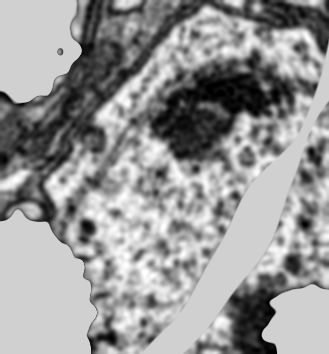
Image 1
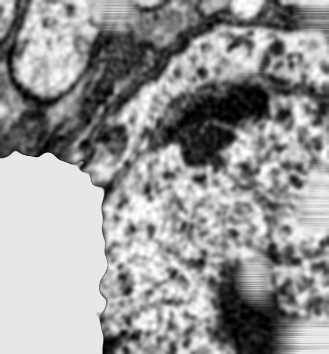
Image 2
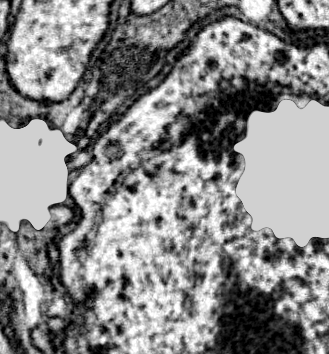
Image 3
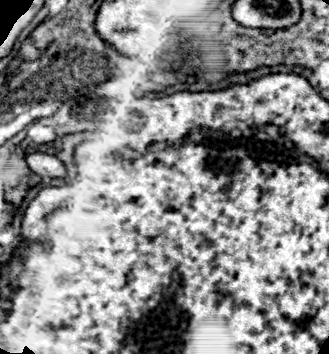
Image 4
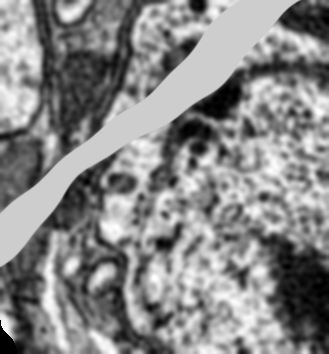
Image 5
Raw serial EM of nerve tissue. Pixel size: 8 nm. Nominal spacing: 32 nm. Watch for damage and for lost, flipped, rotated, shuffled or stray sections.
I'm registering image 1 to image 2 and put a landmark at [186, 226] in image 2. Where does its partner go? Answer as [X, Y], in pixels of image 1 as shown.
[183, 222]

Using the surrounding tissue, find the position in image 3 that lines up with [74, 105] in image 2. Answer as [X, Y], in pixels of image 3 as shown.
[69, 117]

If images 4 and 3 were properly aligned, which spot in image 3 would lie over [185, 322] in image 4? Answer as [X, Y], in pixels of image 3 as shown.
[259, 300]

